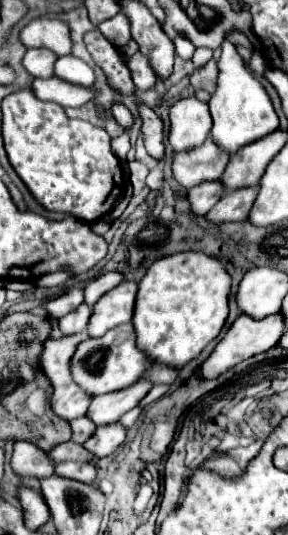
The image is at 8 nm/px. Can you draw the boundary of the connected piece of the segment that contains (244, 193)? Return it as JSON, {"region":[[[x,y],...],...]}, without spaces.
{"region":[[[258,186],[256,188],[238,188],[238,190],[230,190],[226,194],[226,198],[222,198],[218,202],[218,206],[214,206],[206,218],[210,222],[222,224],[222,222],[238,222],[238,220],[246,220],[248,218],[248,210],[252,208],[254,200],[258,196]]]}

